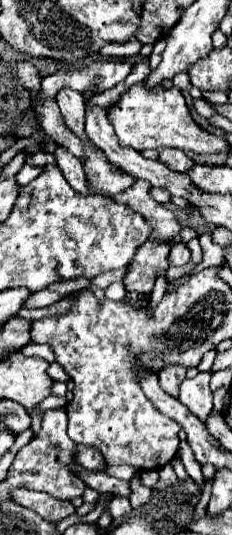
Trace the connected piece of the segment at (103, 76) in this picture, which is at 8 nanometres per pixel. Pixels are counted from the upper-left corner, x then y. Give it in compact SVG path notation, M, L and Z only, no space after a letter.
M95 62L83 70L75 70L75 72L57 72L51 74L47 78L43 78L41 82L41 90L37 92L37 100L47 100L47 98L55 98L55 94L61 88L71 88L77 92L87 92L89 88L93 90L109 90L115 84L123 82L129 74L131 74L131 64L129 62Z

